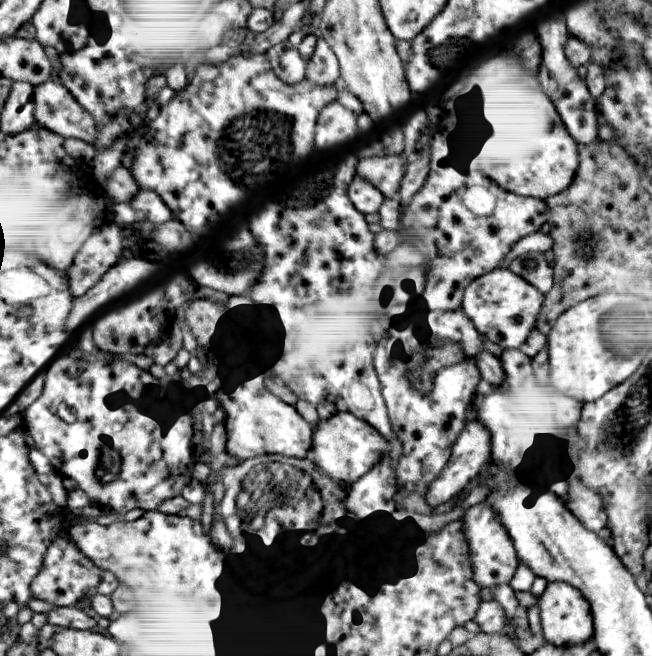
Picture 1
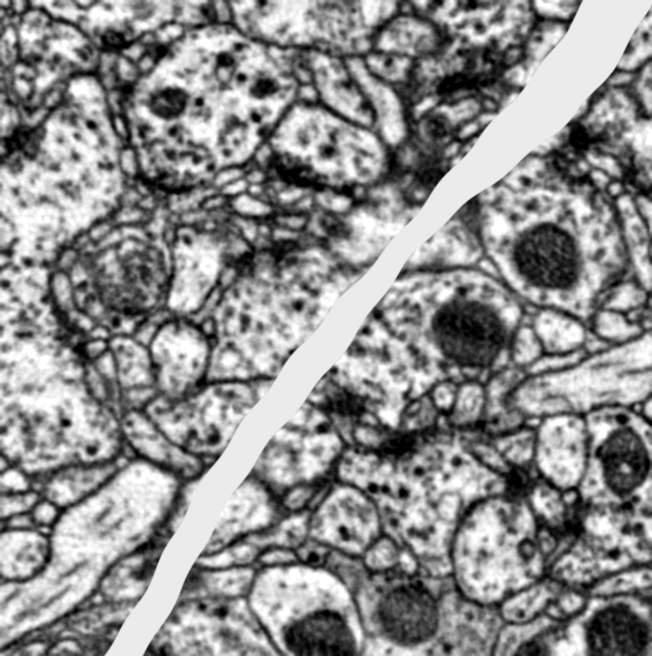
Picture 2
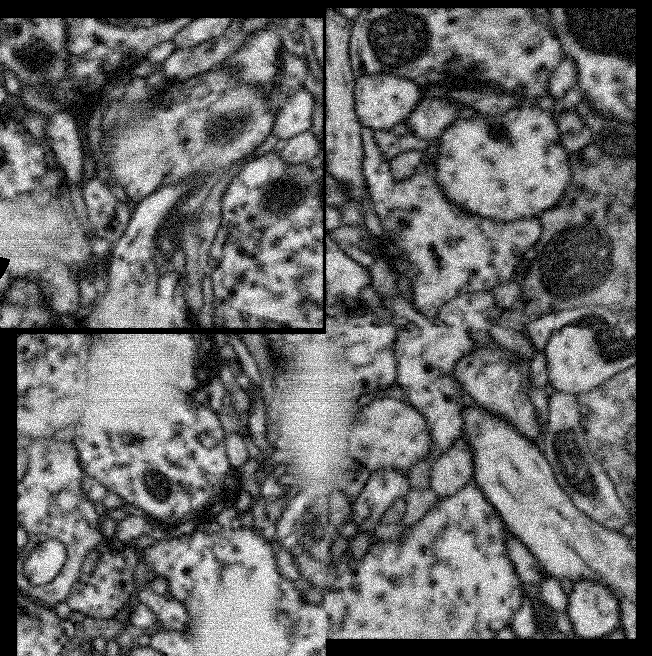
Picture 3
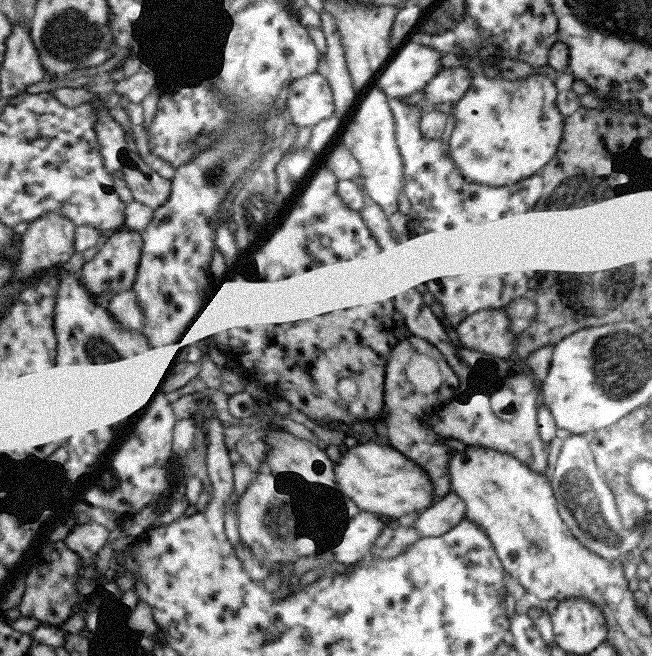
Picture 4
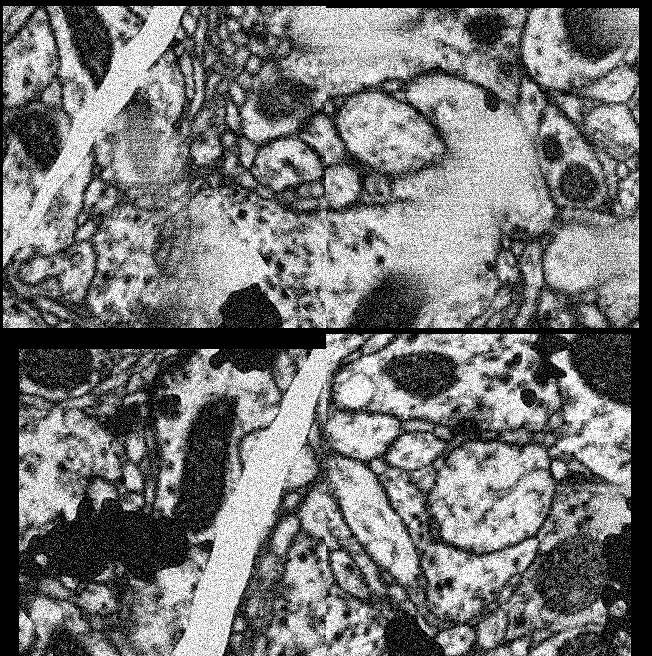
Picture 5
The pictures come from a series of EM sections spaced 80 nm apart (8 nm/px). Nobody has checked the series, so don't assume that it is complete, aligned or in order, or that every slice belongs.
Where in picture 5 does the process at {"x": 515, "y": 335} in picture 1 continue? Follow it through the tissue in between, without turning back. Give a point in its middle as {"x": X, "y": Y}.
{"x": 455, "y": 641}

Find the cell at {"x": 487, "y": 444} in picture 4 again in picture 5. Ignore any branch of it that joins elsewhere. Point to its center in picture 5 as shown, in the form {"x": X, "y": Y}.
{"x": 479, "y": 43}

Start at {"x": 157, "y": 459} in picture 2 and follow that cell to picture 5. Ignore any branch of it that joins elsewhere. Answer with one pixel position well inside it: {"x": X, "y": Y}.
{"x": 421, "y": 186}

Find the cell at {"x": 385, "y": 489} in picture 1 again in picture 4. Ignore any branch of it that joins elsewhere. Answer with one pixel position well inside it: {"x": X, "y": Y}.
{"x": 357, "y": 537}

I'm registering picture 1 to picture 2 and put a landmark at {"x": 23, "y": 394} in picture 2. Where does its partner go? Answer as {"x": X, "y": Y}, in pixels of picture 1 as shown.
{"x": 407, "y": 608}

